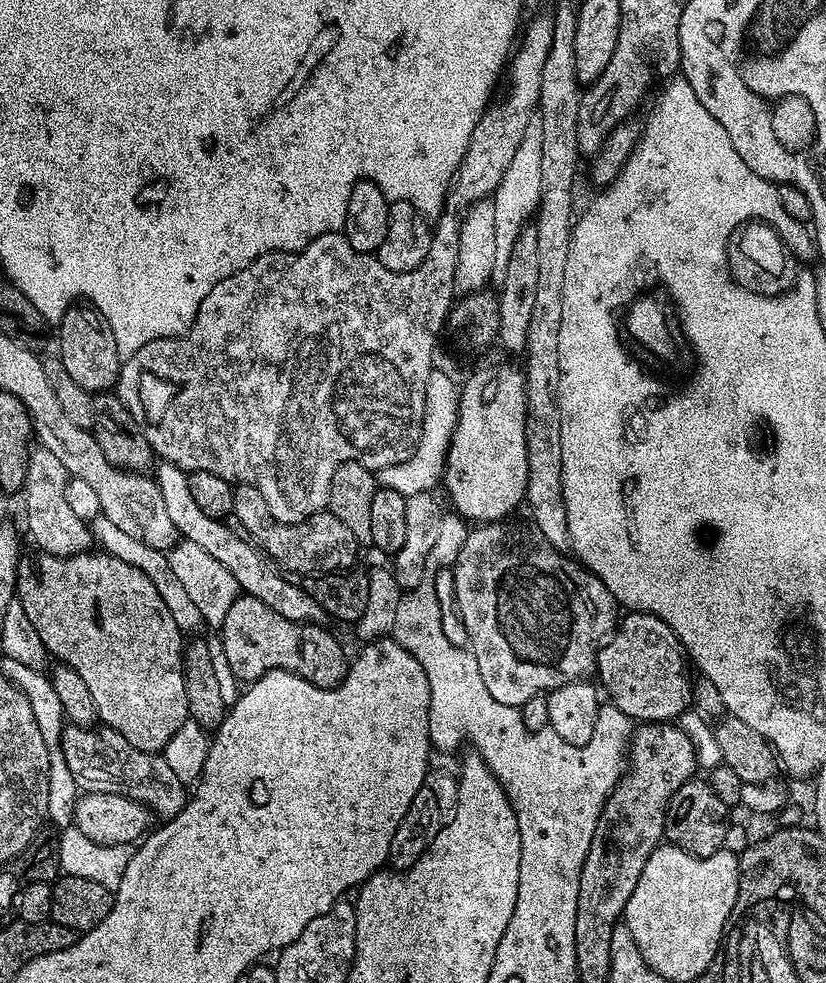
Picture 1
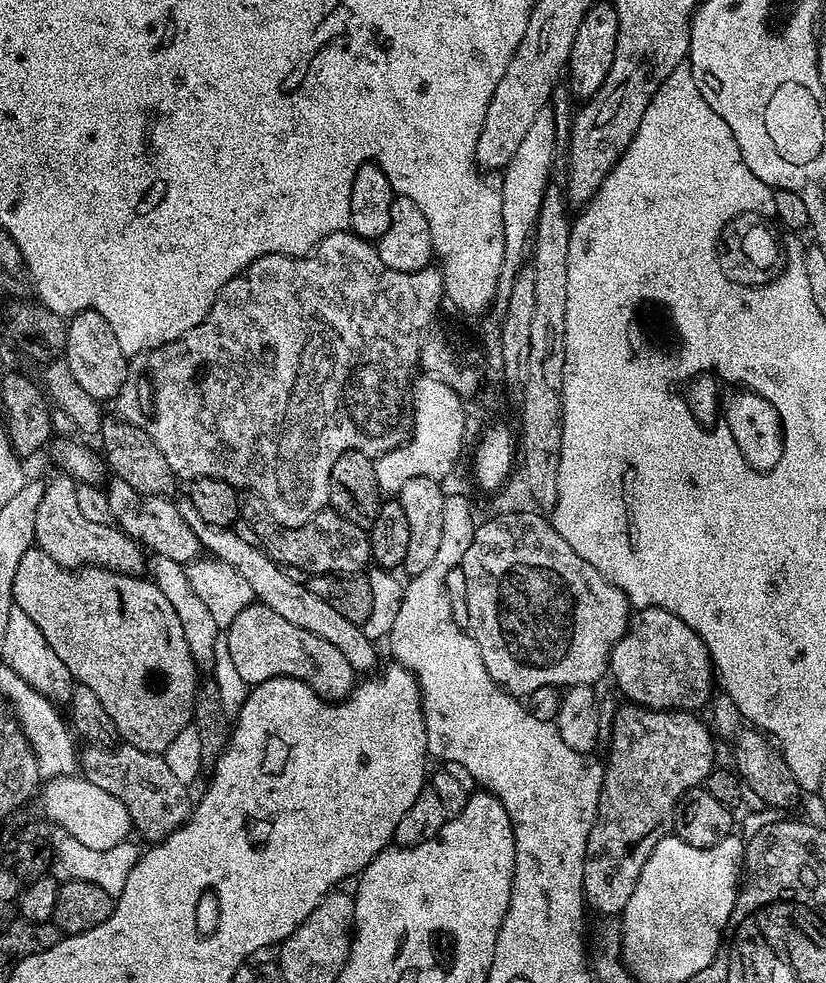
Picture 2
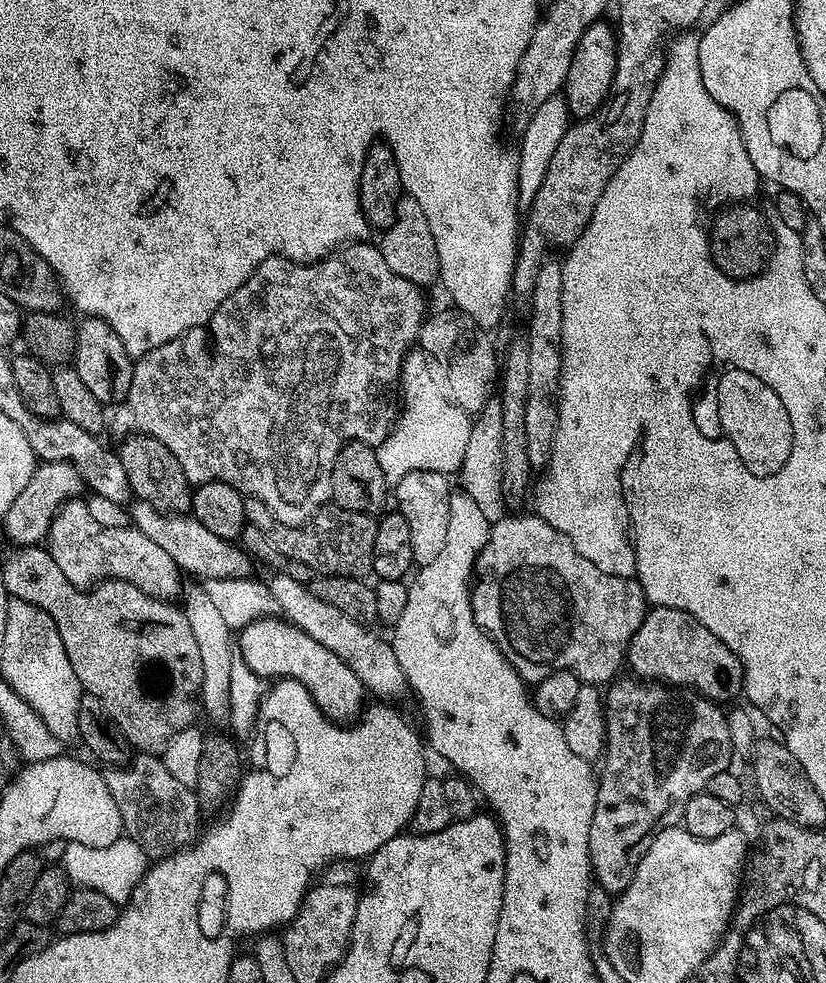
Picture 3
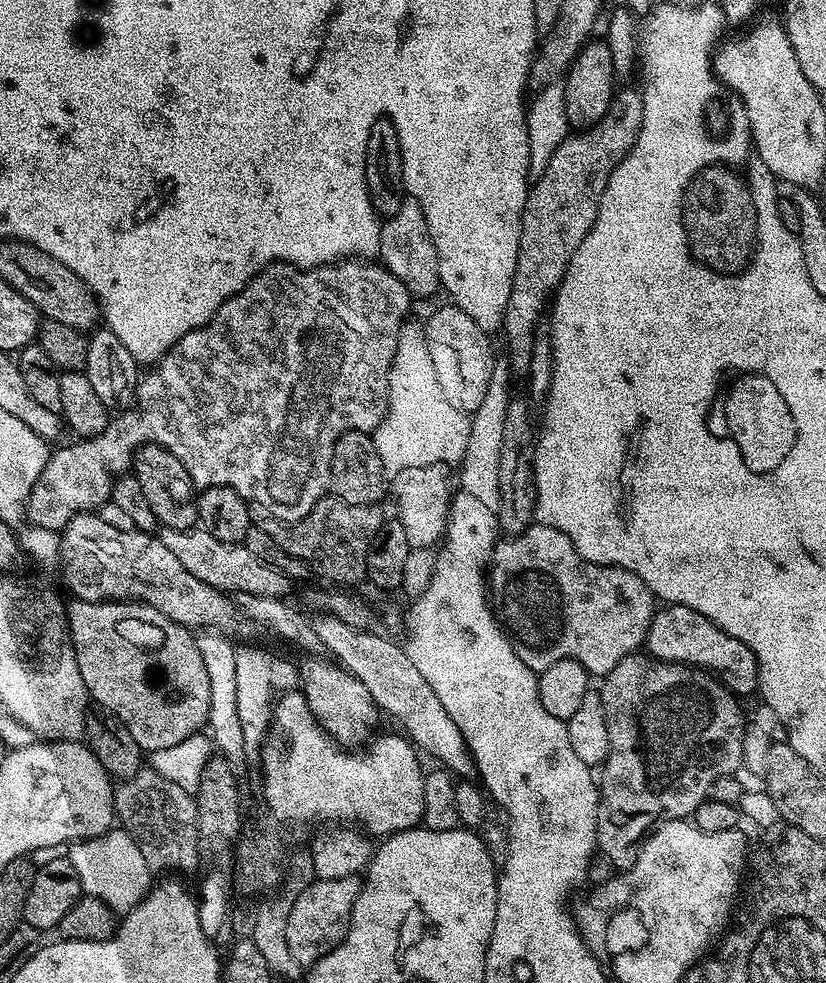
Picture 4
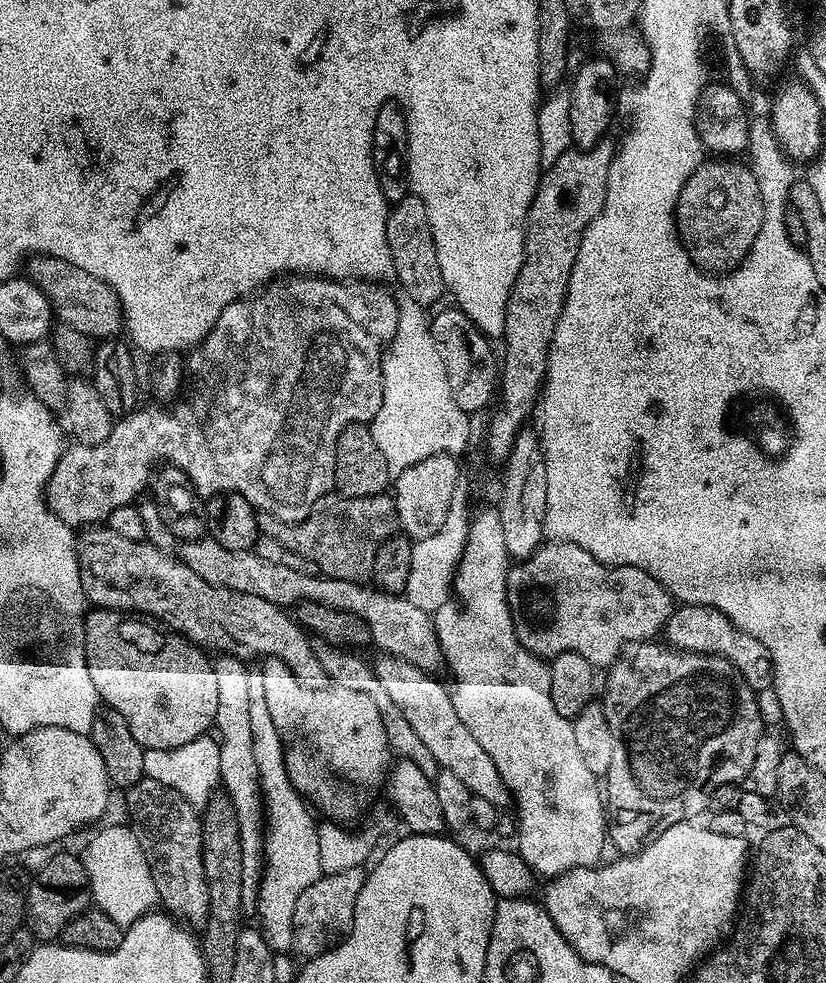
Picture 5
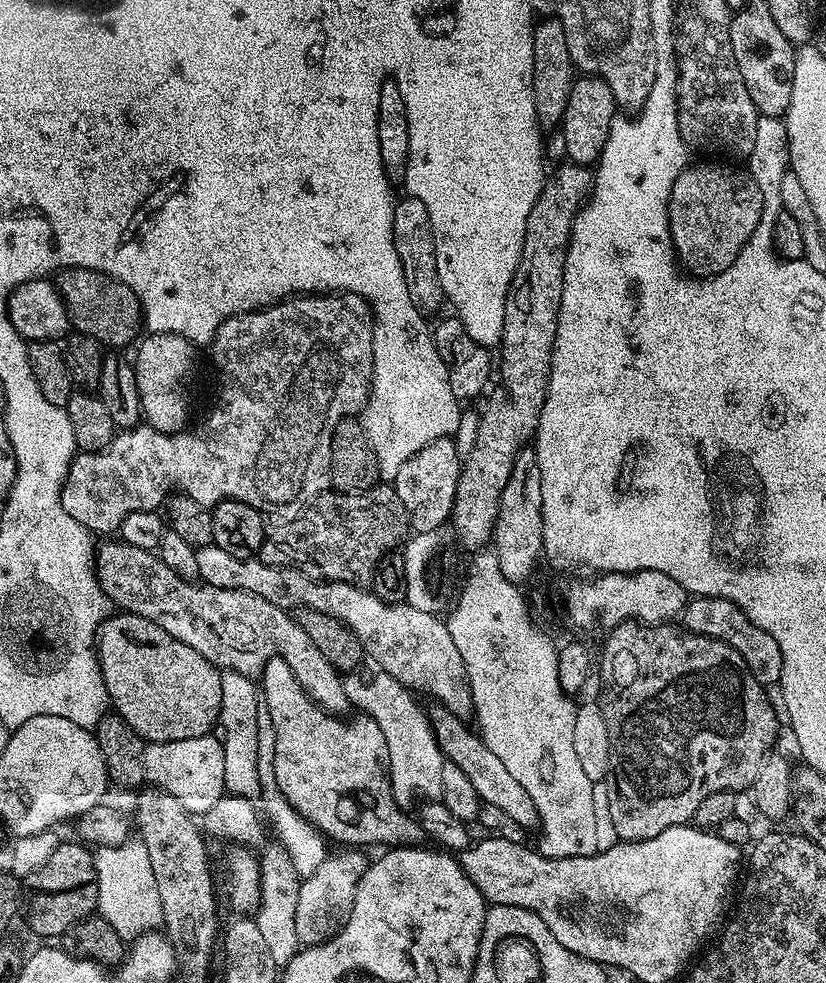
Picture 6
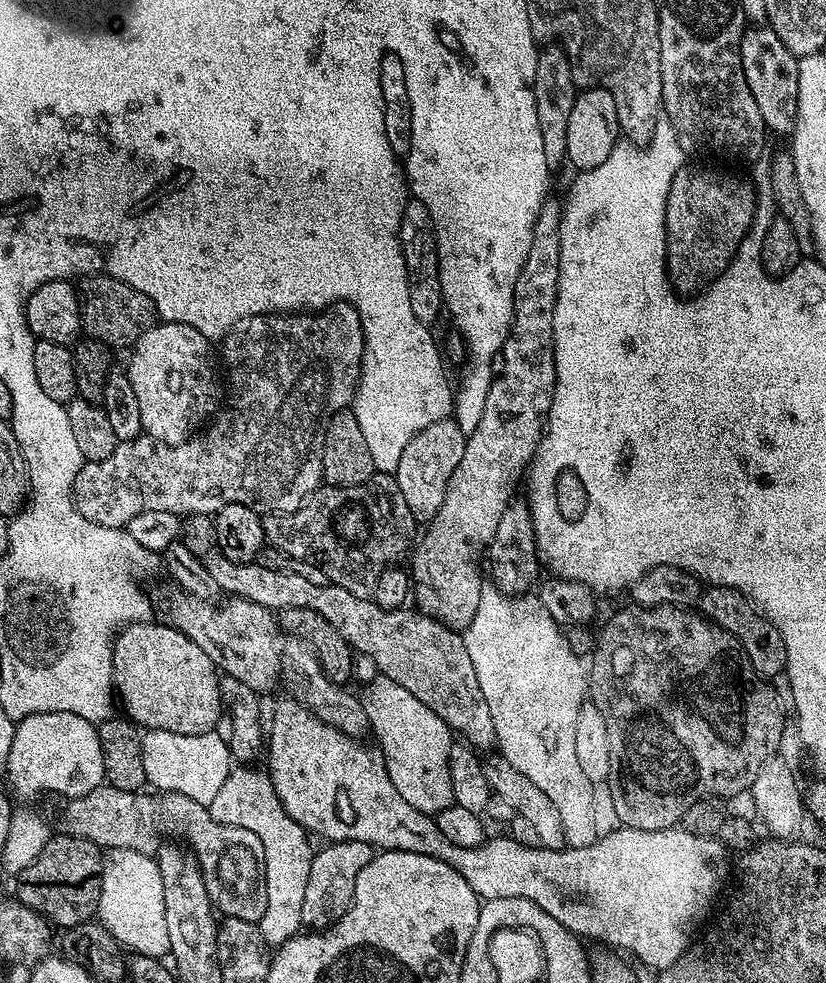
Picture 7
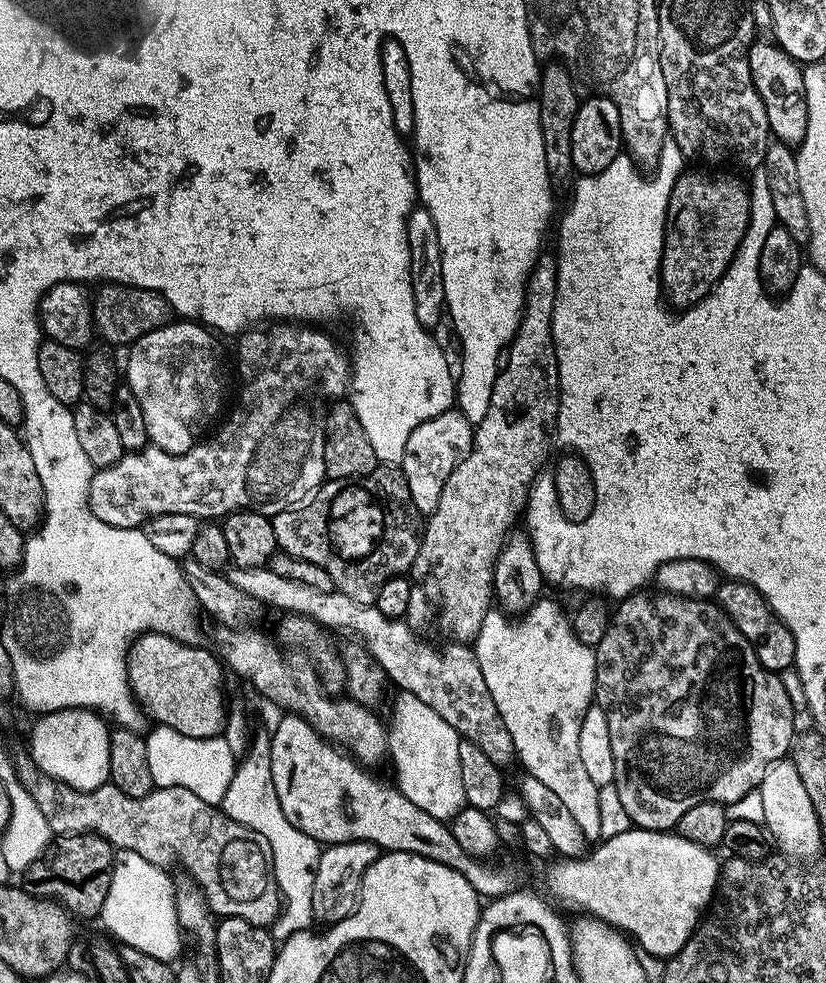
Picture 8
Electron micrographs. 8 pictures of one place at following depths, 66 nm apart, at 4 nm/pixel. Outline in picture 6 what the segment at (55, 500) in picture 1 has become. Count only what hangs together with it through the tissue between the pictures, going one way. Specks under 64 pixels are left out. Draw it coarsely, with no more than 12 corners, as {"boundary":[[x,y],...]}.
{"boundary":[[99,545],[100,589],[221,670],[288,663],[315,704],[341,673],[285,609],[187,580],[155,551]]}

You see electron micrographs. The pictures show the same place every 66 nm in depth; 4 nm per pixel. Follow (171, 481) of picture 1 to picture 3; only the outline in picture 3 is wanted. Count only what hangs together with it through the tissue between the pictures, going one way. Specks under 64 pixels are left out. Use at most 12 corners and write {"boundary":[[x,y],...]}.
{"boundary":[[281,572],[279,615],[322,642],[376,698],[405,691],[387,639]]}

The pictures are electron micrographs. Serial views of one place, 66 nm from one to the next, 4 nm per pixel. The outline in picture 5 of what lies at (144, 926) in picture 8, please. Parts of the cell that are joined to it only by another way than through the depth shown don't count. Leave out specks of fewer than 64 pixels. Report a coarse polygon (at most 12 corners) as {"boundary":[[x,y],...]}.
{"boundary":[[112,824],[82,851],[95,907],[122,926],[157,907],[131,827]]}

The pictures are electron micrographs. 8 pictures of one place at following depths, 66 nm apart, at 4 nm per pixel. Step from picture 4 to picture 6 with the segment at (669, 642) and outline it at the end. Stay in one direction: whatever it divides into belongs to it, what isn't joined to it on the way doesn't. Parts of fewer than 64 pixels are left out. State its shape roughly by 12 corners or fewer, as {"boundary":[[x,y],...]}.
{"boundary":[[689,599],[687,631],[721,640],[759,684],[779,685],[782,650],[734,602]]}

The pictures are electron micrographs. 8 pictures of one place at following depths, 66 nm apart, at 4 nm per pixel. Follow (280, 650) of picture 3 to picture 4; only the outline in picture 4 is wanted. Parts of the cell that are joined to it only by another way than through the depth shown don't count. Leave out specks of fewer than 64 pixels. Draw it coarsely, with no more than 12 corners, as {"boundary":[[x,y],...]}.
{"boundary":[[331,659],[298,668],[314,719],[337,745],[367,745],[374,698]]}

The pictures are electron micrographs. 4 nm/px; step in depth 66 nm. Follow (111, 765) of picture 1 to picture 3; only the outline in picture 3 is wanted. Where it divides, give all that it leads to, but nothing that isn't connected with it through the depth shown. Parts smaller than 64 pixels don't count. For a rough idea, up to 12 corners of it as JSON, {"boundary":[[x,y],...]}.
{"boundary":[[159,755],[103,777],[124,836],[145,857],[189,847],[202,828],[195,791]]}

